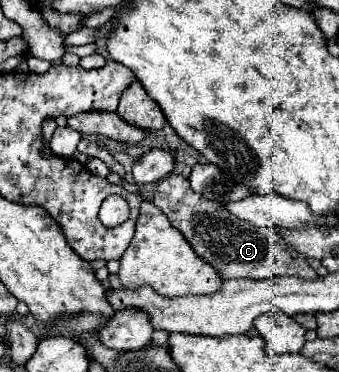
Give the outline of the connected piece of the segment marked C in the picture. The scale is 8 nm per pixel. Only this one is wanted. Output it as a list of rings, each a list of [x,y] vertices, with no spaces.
[[[169,175],[159,181],[153,203],[167,215],[171,225],[185,235],[195,253],[211,263],[223,279],[269,279],[275,275],[297,275],[303,279],[317,277],[315,269],[309,267],[305,259],[295,259],[295,251],[279,247],[283,239],[277,229],[259,229],[247,221],[233,217],[217,201],[209,201],[203,195],[197,195],[189,187],[189,181],[181,175]]]

